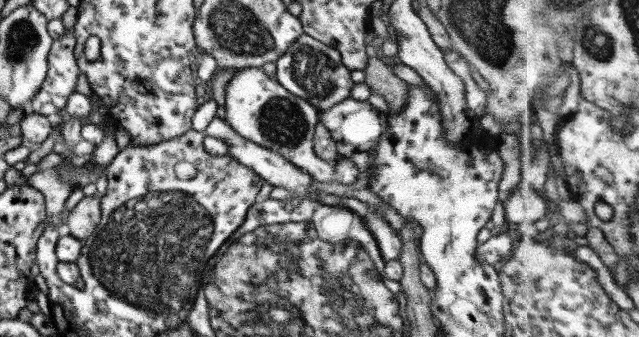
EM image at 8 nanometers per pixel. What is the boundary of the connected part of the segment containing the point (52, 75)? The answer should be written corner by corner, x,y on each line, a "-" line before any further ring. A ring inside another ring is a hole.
70,29
52,41
47,54
47,73
36,96
30,100
29,112
51,119
64,109
68,96
75,91
79,74
74,48
75,34

